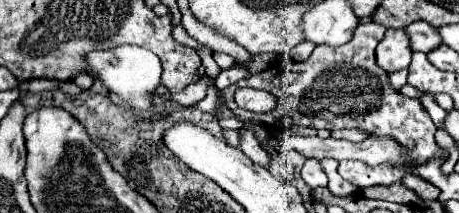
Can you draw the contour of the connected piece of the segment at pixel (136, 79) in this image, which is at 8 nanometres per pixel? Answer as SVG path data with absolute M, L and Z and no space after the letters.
M121 45L111 51L101 51L99 55L97 51L89 53L87 61L91 71L97 73L97 79L101 79L109 91L123 97L131 107L143 111L151 107L153 97L157 97L157 85L161 81L161 61L155 53L137 45Z

